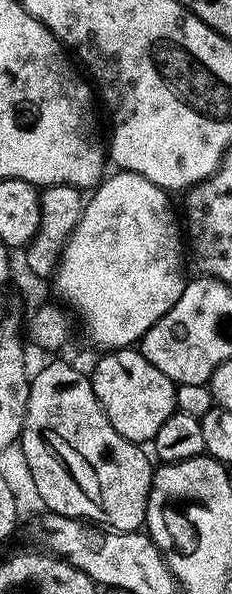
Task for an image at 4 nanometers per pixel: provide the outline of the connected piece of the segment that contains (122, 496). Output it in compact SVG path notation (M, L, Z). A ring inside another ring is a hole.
M49 361L32 376L20 447L29 466L29 475L33 478L33 487L52 514L92 521L115 531L135 531L144 524L154 464L149 464L150 456L145 456L138 444L124 439L113 428L95 397L93 380L86 372L84 375L76 371L69 363Z

